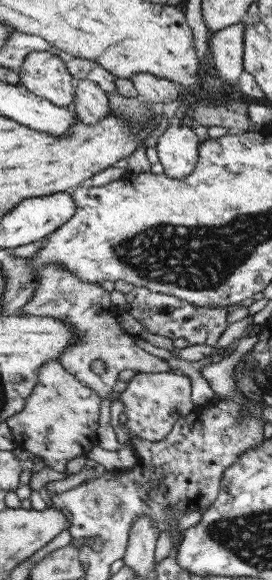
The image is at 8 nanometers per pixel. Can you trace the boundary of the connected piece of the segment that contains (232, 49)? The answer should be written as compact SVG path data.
M243 20L221 30L214 31L208 40L214 68L224 80L237 83L242 69Z

